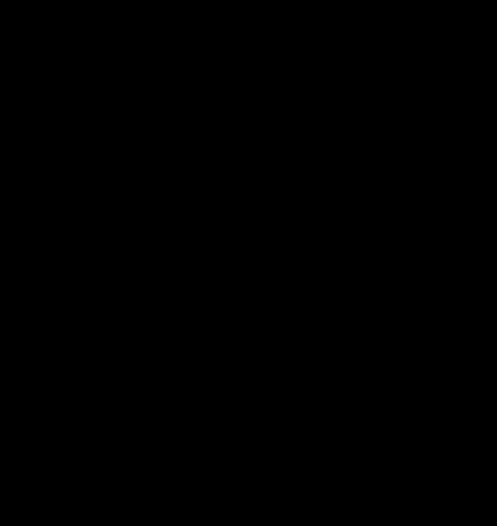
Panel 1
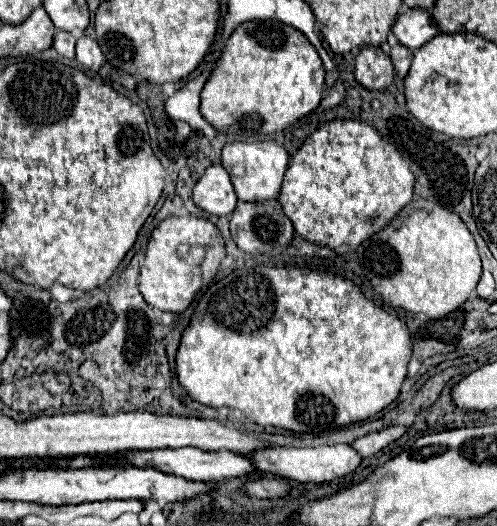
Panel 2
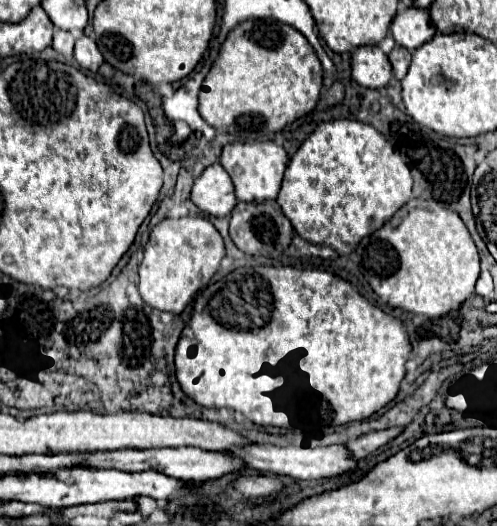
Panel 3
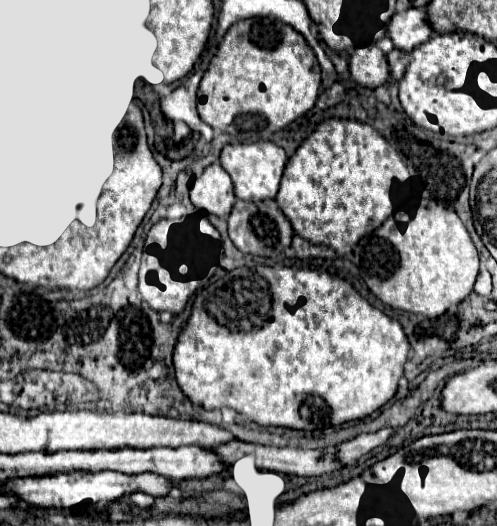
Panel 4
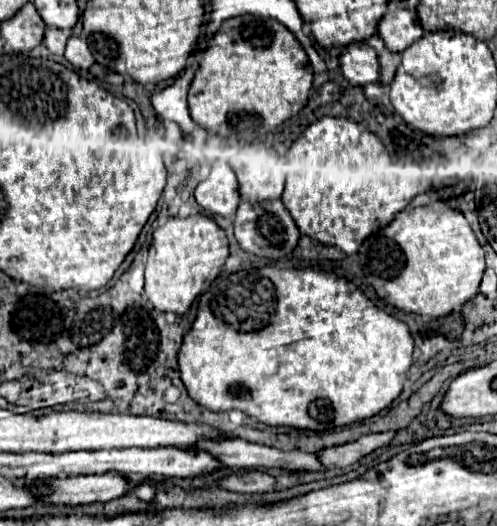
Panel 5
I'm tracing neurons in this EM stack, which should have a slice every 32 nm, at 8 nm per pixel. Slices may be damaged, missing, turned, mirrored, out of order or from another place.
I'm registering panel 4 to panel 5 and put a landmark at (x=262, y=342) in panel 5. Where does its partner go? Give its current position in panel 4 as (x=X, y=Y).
(x=255, y=341)

